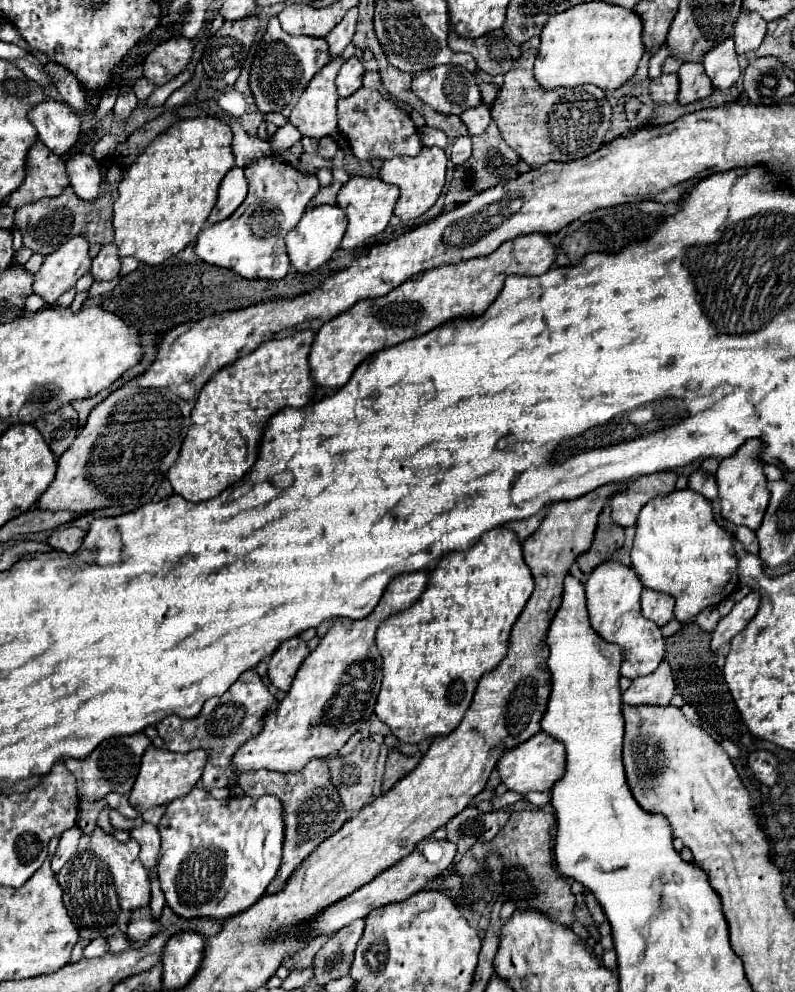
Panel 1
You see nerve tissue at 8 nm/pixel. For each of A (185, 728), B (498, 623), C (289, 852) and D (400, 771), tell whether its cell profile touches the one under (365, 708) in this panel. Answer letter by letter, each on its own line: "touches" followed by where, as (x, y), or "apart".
A: touches (251, 737)
B: touches (377, 645)
C: touches (282, 772)
D: apart

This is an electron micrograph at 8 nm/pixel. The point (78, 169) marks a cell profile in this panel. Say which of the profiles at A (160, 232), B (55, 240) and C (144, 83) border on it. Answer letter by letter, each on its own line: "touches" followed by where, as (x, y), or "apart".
A: apart
B: touches (98, 192)
C: apart

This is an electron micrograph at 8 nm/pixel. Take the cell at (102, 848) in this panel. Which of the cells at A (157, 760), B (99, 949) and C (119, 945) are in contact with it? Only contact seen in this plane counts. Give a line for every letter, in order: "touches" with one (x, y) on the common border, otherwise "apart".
A: apart
B: touches (99, 936)
C: touches (116, 932)

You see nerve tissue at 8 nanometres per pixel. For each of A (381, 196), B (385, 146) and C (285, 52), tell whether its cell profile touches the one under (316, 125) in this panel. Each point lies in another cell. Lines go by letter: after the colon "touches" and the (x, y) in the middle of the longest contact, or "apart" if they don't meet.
A: apart
B: touches (336, 114)
C: touches (306, 87)

